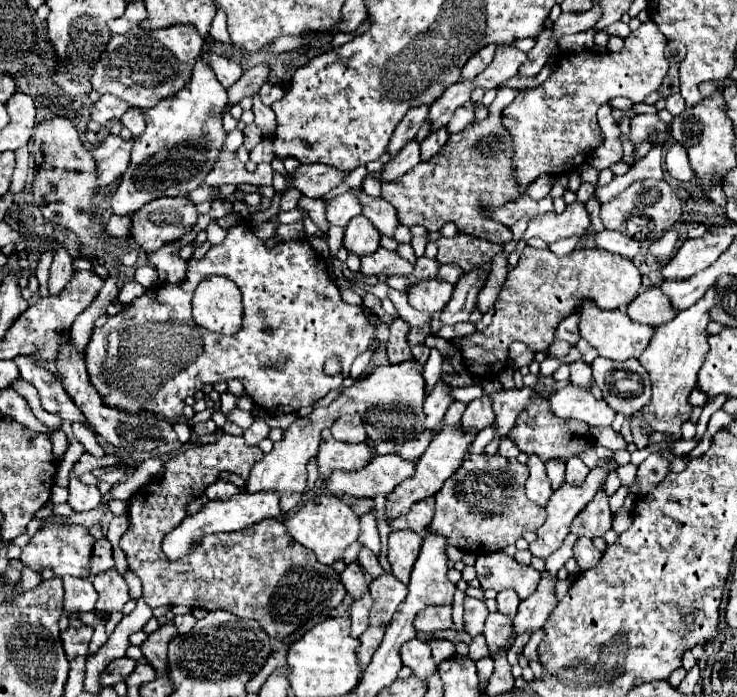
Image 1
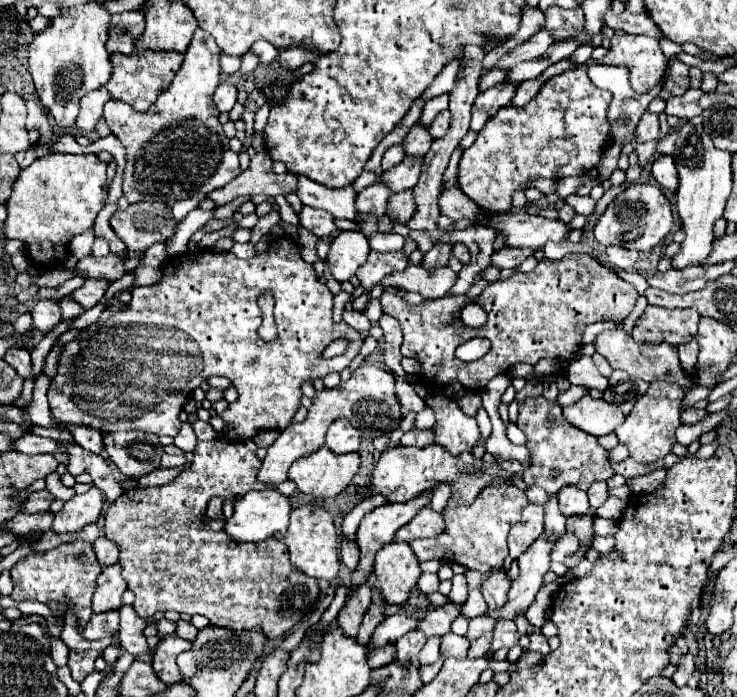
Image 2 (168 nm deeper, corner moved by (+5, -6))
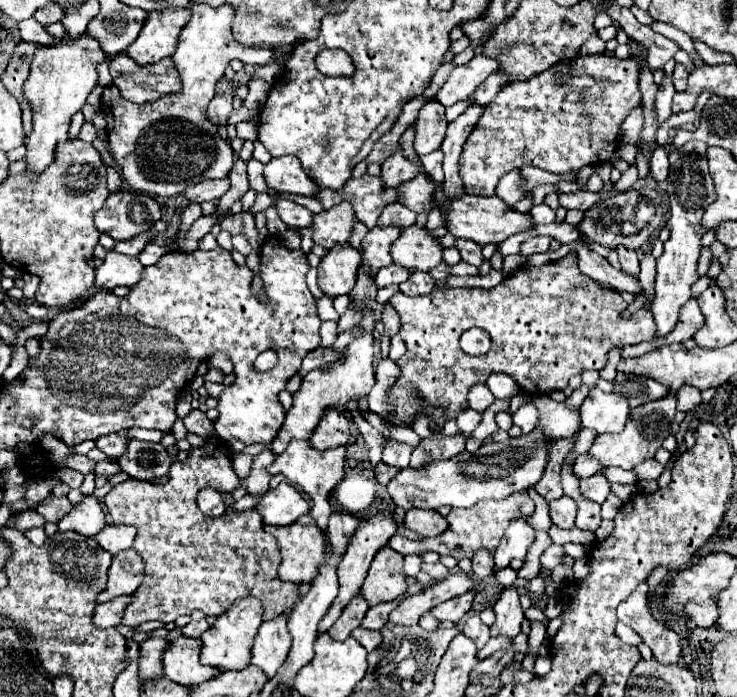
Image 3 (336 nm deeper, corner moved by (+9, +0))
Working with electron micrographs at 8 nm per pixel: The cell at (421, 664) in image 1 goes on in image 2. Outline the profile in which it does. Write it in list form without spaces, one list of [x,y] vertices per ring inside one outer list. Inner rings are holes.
[[[388,643],[386,647],[380,647],[380,649],[368,649],[368,665],[370,667],[382,667],[382,665],[388,665],[394,655],[396,655],[396,647],[392,643]]]

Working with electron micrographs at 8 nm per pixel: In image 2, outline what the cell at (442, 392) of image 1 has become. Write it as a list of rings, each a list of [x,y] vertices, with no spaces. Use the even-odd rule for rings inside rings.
[[[412,429],[410,433],[404,433],[404,437],[400,439],[400,445],[404,447],[424,447],[424,445],[430,445],[434,441],[434,433],[432,431],[418,431],[418,429]]]

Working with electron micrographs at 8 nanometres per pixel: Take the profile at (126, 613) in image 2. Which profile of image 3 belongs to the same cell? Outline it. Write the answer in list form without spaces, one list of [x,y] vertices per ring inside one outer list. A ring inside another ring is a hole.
[[[146,639],[140,643],[140,681],[162,677],[162,649],[168,647],[166,639]]]

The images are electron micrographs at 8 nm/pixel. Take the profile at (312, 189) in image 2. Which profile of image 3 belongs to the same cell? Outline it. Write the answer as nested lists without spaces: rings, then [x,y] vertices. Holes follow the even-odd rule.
[[[292,155],[274,157],[264,167],[264,177],[266,177],[268,187],[274,187],[282,193],[294,193],[294,195],[316,199],[320,191],[320,187],[304,173],[300,161]]]

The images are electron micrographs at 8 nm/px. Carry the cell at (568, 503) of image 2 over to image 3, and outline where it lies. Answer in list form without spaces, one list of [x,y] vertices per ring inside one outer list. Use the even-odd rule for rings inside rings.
[[[562,495],[560,499],[550,501],[550,517],[552,517],[552,523],[556,523],[558,527],[572,527],[576,517],[574,499]]]

